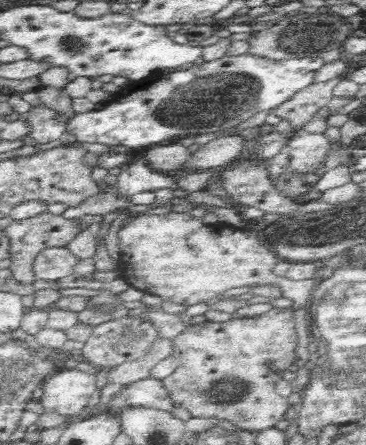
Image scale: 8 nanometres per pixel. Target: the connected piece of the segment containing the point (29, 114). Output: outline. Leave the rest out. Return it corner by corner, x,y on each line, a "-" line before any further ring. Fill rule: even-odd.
46,106
31,107
25,114
25,121
29,121
29,136
36,143
50,143
60,139
62,133
66,133
66,120
54,120
54,109
-
42,117
51,119
42,123

